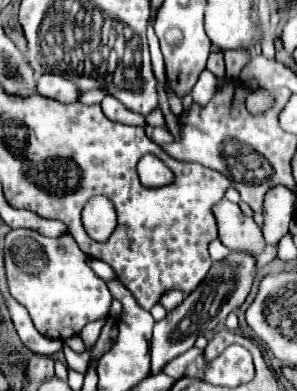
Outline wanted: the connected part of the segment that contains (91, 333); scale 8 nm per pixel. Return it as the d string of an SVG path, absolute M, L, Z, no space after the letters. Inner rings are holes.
M94 321L94 323L88 323L88 325L84 325L84 329L80 331L80 339L84 341L86 349L94 347L94 343L96 343L96 339L98 339L98 335L100 335L100 329L102 329L102 325L104 325L104 321Z

